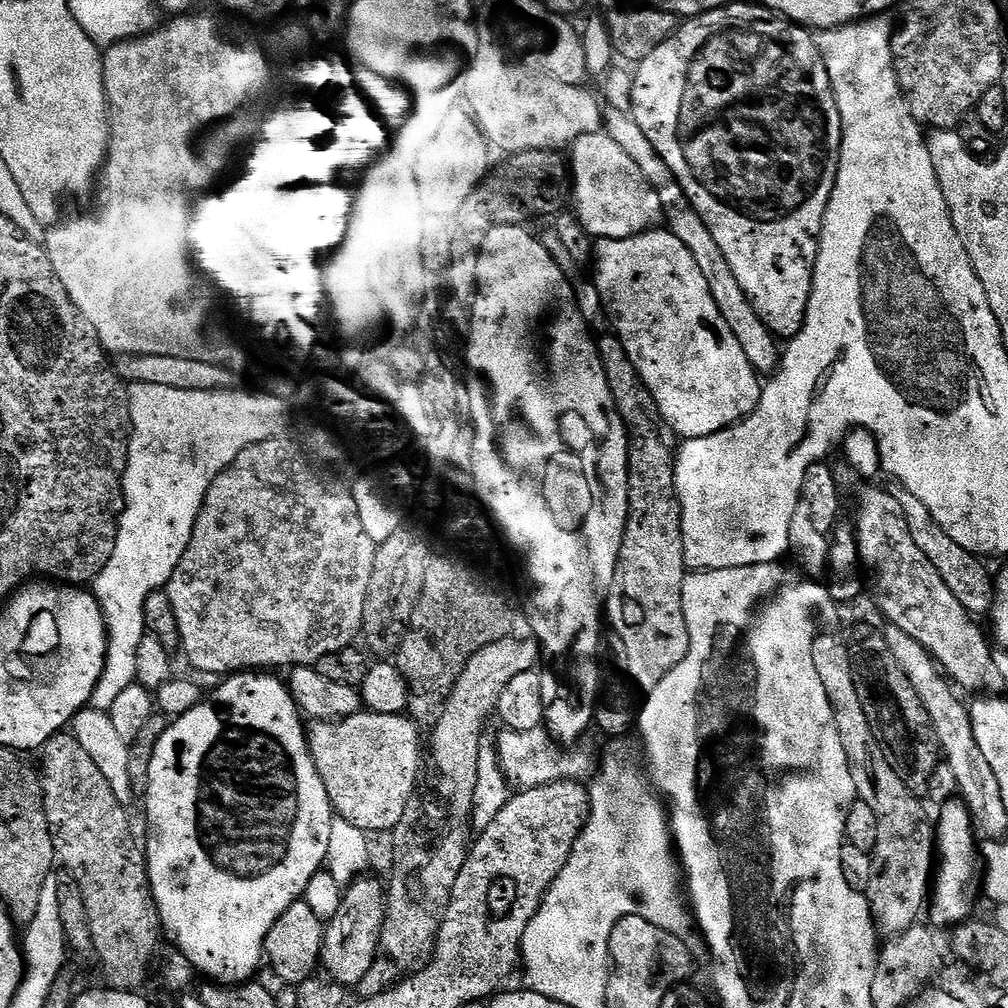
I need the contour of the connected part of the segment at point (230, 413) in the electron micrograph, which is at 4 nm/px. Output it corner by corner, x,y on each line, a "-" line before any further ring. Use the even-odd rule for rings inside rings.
143,386
128,388
128,412
132,416
132,422
130,425
130,439
128,441
128,465
126,466
126,474
124,475
124,512
120,516
120,529
118,530
118,538
114,546
114,554
110,558
110,562
106,562
104,569
96,575
94,581
94,595
104,615
104,625
108,628
108,657
106,658
106,666
90,701
91,707
97,708
99,712
108,712
111,710
114,706
114,701
122,694
122,690
126,690
126,686
136,683
136,671
138,670
138,658
136,655
138,654
138,645
141,644
142,638
146,634
144,627
146,598
150,598
150,594
161,591
167,585
169,578
174,574
178,562
182,562
182,554
186,554
186,546
190,546
190,534
194,534
194,522
202,510
204,495
208,493
208,488
214,482
214,478
218,478
218,474
222,474
222,470
226,470
230,466
230,462
234,462
234,458
238,458
238,454
242,454
242,450
254,446
258,442
274,440
285,435
284,427
288,424
288,408
280,401
283,399
279,395
269,394
264,390
256,390
260,392
236,391
203,392
202,390
170,390
169,388
146,388

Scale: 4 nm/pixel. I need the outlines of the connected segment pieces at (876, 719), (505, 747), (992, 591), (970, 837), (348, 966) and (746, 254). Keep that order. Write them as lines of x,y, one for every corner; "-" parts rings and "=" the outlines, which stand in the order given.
858,625
847,645
854,682
858,686
858,698
862,698
866,718
870,718
870,726
883,746
890,766
894,766
898,778
906,782
911,792
927,793
930,778
942,763
942,753
934,722
930,722
930,714
926,714
922,698
918,698
914,686
910,686
910,678
906,678
906,673
899,668
894,654
890,654
890,646
886,646
886,638
879,627
=
543,727
525,732
504,730
501,733
500,741
495,741
494,747
504,777
513,789
537,788
559,780
588,782
597,771
597,757
595,760
586,749
580,748
581,746
572,746
565,750
=
893,483
890,491
894,498
898,498
898,506
902,506
902,514
906,514
906,526
910,526
910,538
914,538
918,550
922,550
922,554
930,558
934,570
938,570
942,582
946,582
947,588
954,593
954,598
962,602
962,606
973,618
987,617
991,613
992,603
996,597
996,581
993,573
991,571
988,573
988,568
984,565
987,563
973,552
962,550
962,546
958,546
958,542
954,542
954,538
950,538
950,534
946,534
946,530
942,530
938,522
934,522
930,510
926,510
926,505
920,499
914,498
910,490
=
953,798
939,805
940,820
935,821
935,855
938,863
934,868
934,891
930,896
931,923
940,930
952,930
965,923
976,908
978,881
982,876
982,852
976,848
978,833
972,826
972,815
963,800
=
365,874
353,880
343,889
338,914
334,914
334,918
327,921
324,929
324,945
320,951
320,964
328,971
325,972
327,979
334,984
345,986
360,984
362,978
366,978
366,974
370,971
370,966
374,966
376,953
380,951
380,935
386,914
386,888
383,883
379,884
378,881
371,880
370,877
371,875
=
730,2
721,8
701,12
698,16
685,19
677,27
676,33
666,38
666,42
662,42
662,46
654,50
654,54
650,54
635,65
630,115
636,120
642,134
650,138
650,146
658,150
662,162
670,166
674,178
678,178
694,210
700,215
702,222
706,222
710,234
714,234
714,242
718,242
726,262
730,262
730,270
734,270
734,278
738,278
738,286
746,290
754,310
758,310
758,318
766,322
772,335
777,338
797,336
804,325
810,302
816,259
820,253
820,231
824,225
830,194
836,185
836,175
840,165
840,143
844,137
842,118
838,114
838,102
830,86
830,74
822,62
820,51
816,48
813,33
801,25
793,24
791,20
770,14
768,9
758,2
752,4

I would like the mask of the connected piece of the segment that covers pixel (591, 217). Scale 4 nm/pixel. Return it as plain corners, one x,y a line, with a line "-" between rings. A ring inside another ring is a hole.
604,130
586,134
571,144
570,179
575,216
592,238
621,240
655,229
661,223
658,194
646,182
642,170
634,166
634,158

